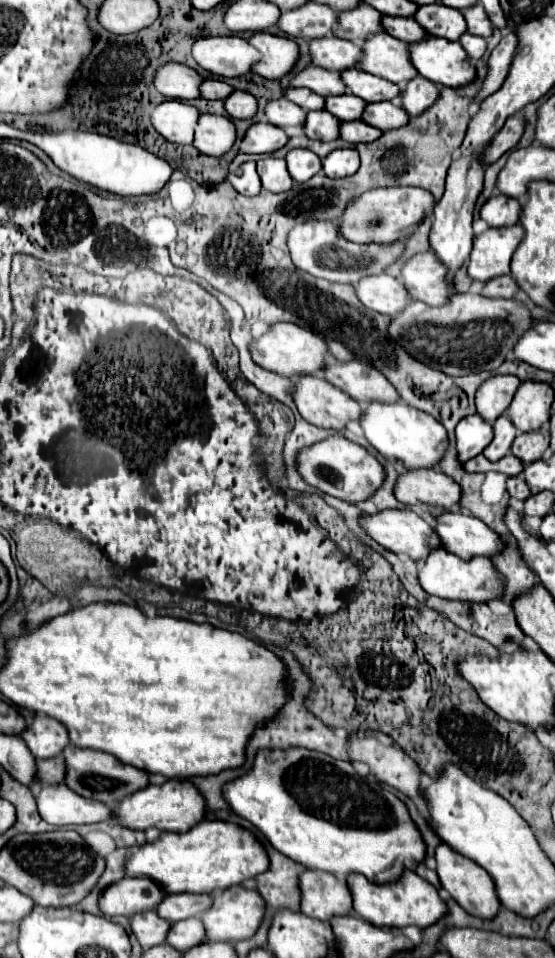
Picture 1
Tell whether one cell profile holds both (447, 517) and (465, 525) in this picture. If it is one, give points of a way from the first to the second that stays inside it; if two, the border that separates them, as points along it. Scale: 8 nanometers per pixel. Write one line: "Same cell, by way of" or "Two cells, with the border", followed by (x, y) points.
Same cell, by way of (456, 521)

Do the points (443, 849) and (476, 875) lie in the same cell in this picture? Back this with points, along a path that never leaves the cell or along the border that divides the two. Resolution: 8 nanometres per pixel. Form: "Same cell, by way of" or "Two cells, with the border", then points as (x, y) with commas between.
Same cell, by way of (453, 872)

